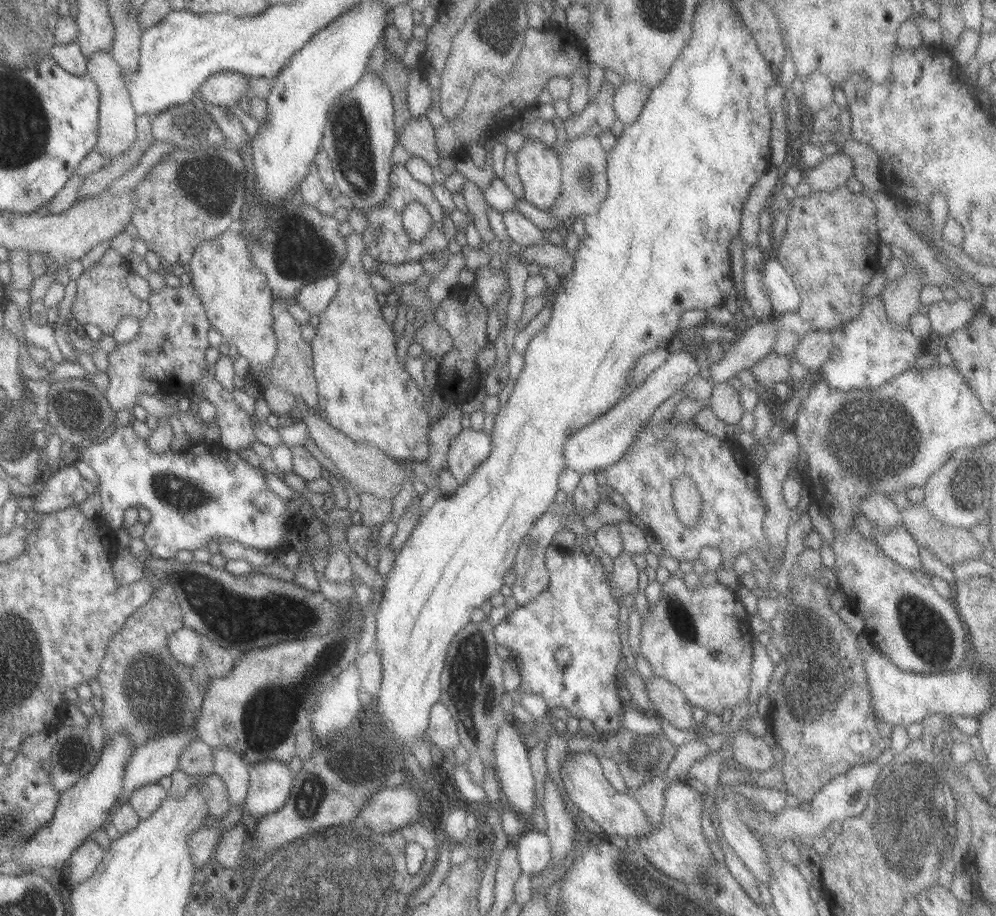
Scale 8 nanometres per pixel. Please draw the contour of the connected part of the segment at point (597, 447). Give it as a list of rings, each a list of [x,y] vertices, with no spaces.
[[[686,349],[669,353],[663,364],[645,380],[640,380],[628,394],[622,394],[615,405],[565,440],[563,444],[565,469],[570,469],[581,476],[618,462],[631,446],[637,430],[651,417],[655,408],[681,389],[684,382],[694,374],[698,374],[698,367],[694,357],[691,357]]]

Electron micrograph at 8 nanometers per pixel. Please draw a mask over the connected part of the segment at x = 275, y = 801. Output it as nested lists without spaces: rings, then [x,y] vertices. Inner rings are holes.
[[[262,760],[249,765],[248,789],[242,805],[251,823],[279,810],[287,800],[293,778],[286,763]]]

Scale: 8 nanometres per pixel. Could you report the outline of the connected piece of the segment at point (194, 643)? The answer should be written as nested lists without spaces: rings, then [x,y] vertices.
[[[185,626],[170,634],[166,642],[171,656],[182,665],[200,663],[200,646],[200,636]]]

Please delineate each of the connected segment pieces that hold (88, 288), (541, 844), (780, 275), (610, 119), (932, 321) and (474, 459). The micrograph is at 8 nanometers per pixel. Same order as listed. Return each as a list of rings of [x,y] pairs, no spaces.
[[[108,251],[96,263],[83,269],[76,280],[76,292],[70,306],[72,318],[82,326],[95,324],[103,335],[110,335],[124,316],[134,316],[142,320],[148,311],[147,301],[135,298],[129,292],[126,283],[129,273],[128,262],[123,256],[112,251]]]
[[[529,827],[515,842],[520,874],[539,875],[550,862],[550,844],[545,832]]]
[[[767,256],[761,265],[760,277],[774,317],[796,310],[800,303],[798,290],[776,258]]]
[[[605,79],[595,97],[573,117],[562,120],[566,142],[581,135],[597,137],[615,121],[612,109],[614,89]]]
[[[944,300],[927,307],[930,328],[944,339],[951,332],[964,328],[973,320],[976,310],[969,300]]]
[[[463,429],[445,453],[445,468],[451,473],[458,486],[468,480],[468,476],[489,455],[489,435],[483,431]]]

